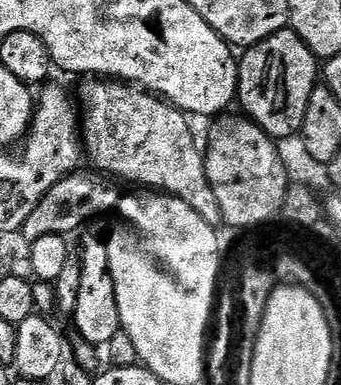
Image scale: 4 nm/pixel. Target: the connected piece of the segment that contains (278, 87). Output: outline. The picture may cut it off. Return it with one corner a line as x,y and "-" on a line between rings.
289,29
277,31
272,37
249,48
243,55
246,56
241,56
238,64
237,102
242,103
241,110
253,119
271,139
283,141
282,139
290,139
293,135
295,138
302,130
304,113
308,113
308,97
312,97
312,89
320,83
319,60
315,59
308,45
300,41
298,34

